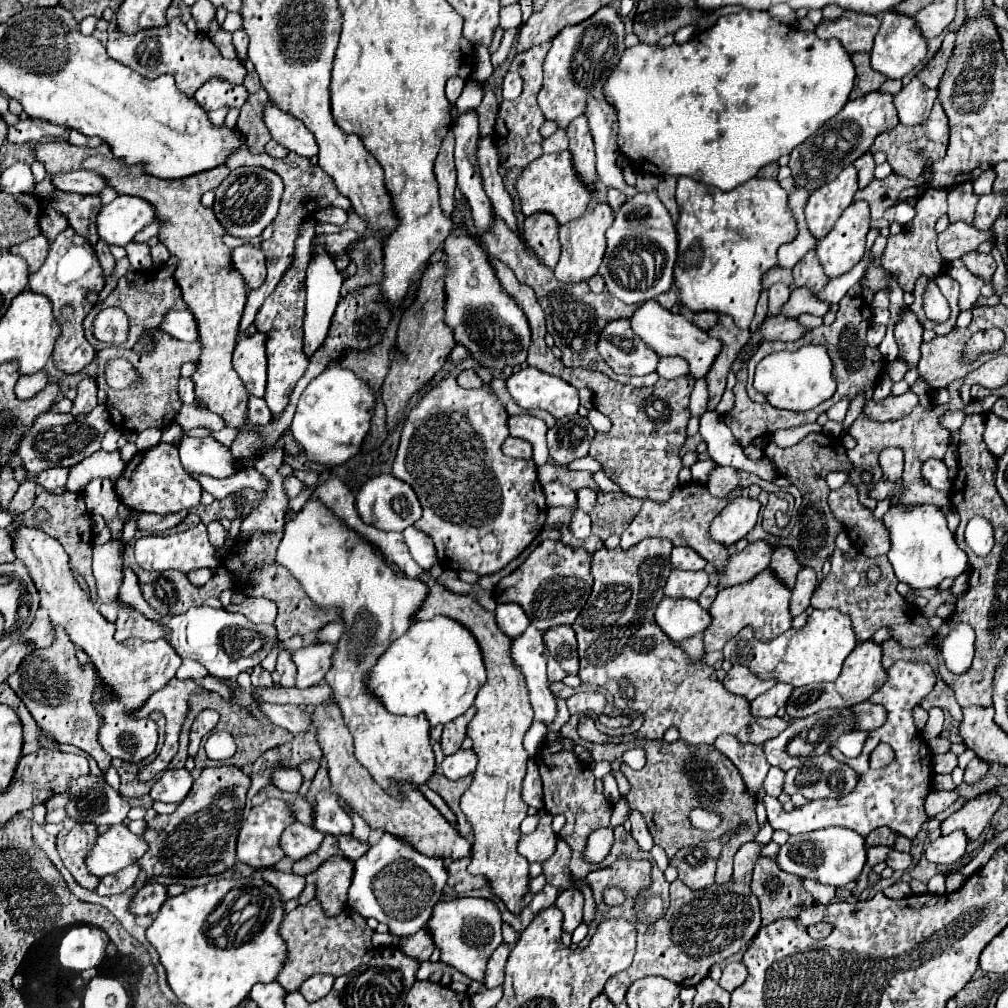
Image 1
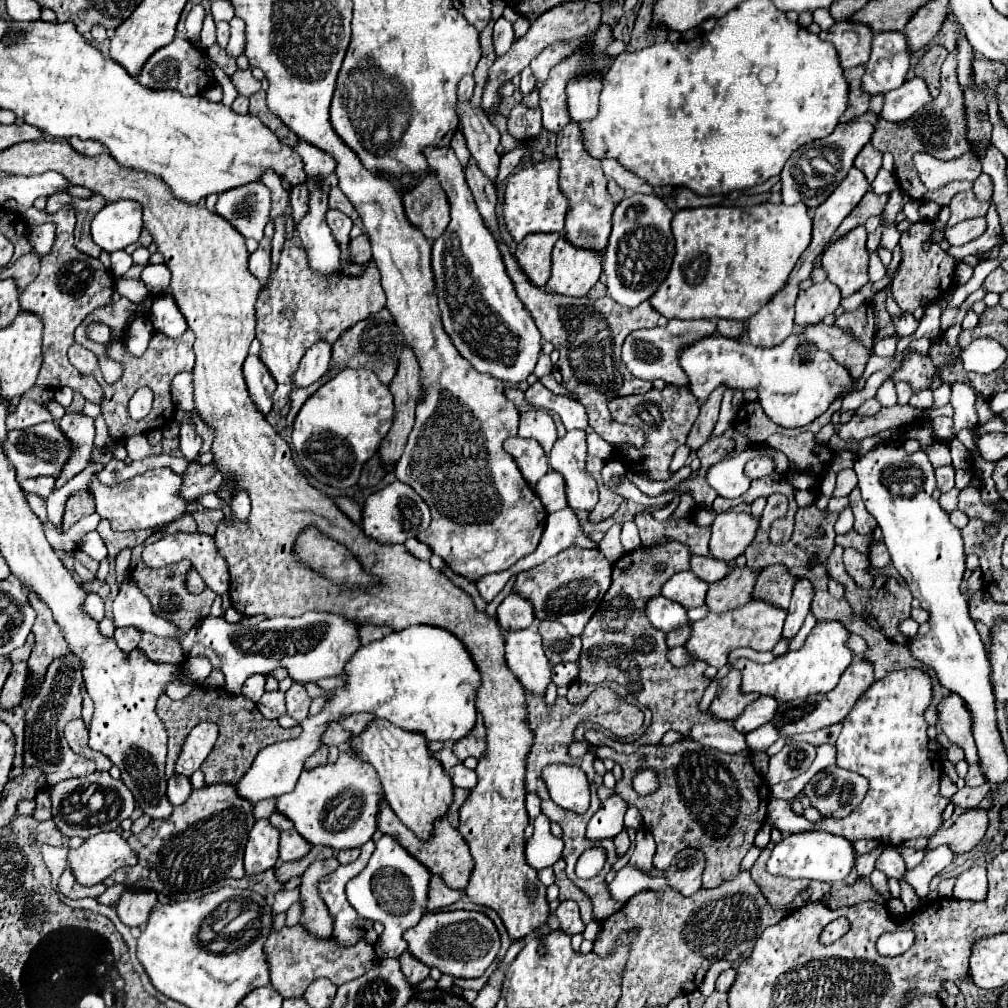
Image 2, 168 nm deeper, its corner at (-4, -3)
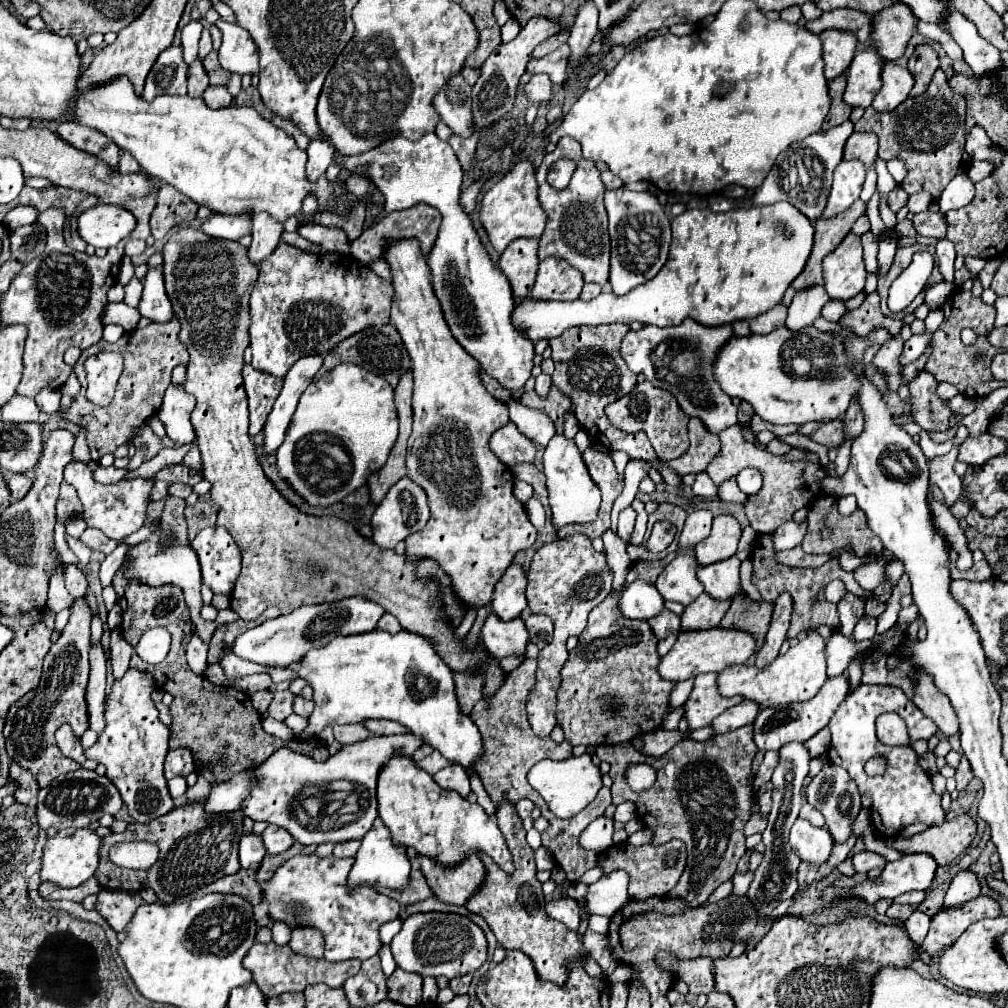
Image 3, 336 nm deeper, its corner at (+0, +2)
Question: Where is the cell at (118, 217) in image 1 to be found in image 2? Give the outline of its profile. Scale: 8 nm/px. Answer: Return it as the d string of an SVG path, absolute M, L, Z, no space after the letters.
M137 201L107 203L91 221L93 241L107 253L121 251L141 235L141 205Z

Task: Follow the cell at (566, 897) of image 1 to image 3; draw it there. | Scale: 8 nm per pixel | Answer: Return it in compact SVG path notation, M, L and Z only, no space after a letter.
M557 898L557 900L549 900L547 906L545 906L547 914L559 922L563 922L569 930L577 932L579 924L581 924L581 918L579 918L579 906L575 900L571 898Z

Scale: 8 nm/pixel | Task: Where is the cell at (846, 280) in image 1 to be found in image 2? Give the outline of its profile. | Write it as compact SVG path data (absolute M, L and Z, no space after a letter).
M895 223L883 225L883 239L881 239L881 247L893 251L895 245L899 243L899 237L901 237L901 233L899 233L899 229L897 229Z

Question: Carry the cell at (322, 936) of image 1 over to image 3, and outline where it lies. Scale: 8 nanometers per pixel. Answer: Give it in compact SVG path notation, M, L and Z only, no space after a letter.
M255 942L251 946L251 950L247 952L243 966L253 972L253 982L257 982L261 992L267 998L271 998L271 996L279 996L283 992L303 992L305 986L317 984L317 982L323 982L331 988L341 988L349 976L353 976L361 970L361 960L355 960L355 958L343 960L343 962L329 962L325 958L315 960L311 956L303 956L303 954L293 952L287 944L279 946L275 942L267 942L267 944Z

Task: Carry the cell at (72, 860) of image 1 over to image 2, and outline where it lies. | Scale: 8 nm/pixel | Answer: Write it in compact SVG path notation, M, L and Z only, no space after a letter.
M69 869L61 875L57 887L59 887L59 891L61 891L65 897L69 897L69 899L83 899L83 897L93 897L93 899L97 899L97 897L105 891L105 885L103 885L103 883L97 883L97 885L93 885L93 887L79 885Z

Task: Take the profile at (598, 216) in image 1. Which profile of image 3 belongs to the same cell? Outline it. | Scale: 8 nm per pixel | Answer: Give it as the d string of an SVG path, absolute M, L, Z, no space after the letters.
M549 256L539 262L537 282L531 296L537 300L577 300L585 280L583 274L563 258Z

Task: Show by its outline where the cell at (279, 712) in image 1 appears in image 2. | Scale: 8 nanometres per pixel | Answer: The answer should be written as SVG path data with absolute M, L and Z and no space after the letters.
M331 723L329 729L327 729L327 733L323 735L323 743L325 743L327 747L331 747L331 745L339 747L339 745L349 743L351 737L353 737L353 735L351 735L349 731L345 731L345 729L341 727L341 723Z

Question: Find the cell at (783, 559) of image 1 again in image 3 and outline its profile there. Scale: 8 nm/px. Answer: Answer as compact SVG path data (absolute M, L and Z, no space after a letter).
M743 590L733 598L729 612L725 614L725 618L721 620L719 626L725 628L743 628L747 632L751 632L757 638L757 648L759 650L763 646L765 634L769 630L771 624L771 616L773 616L773 602L755 602L751 600Z

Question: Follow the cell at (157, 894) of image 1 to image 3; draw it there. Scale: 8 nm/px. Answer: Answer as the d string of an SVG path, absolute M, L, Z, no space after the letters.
M103 888L99 892L99 900L95 908L99 910L101 916L105 916L105 920L111 924L113 930L123 932L141 904L143 904L143 898L137 892Z

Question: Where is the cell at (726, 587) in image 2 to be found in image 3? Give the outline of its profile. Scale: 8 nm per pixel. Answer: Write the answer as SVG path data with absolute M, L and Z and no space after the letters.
M701 594L693 604L685 608L685 614L681 614L681 628L683 630L713 628L727 614L729 606L731 600L717 600L711 598L709 594Z

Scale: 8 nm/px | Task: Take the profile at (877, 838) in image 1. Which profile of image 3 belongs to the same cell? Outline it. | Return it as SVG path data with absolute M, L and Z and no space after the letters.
M825 764L821 772L809 782L805 792L807 792L807 802L825 816L825 826L833 834L833 840L845 842L851 836L851 820L857 816L861 808L861 796L857 784L849 778L849 774L841 766Z

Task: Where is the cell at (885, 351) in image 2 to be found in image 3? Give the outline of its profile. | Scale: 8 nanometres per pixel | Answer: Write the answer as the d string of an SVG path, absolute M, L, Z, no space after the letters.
M897 338L893 342L885 342L877 354L873 356L873 364L889 374L889 390L897 390L901 384L901 366L899 366L899 354L903 350L903 340Z

